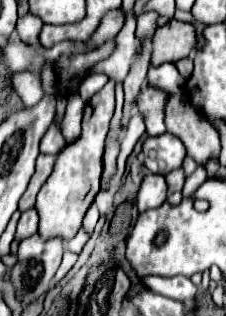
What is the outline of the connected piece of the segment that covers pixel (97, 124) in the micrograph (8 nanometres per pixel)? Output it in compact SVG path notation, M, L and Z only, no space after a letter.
M110 78L106 82L106 86L88 100L88 104L84 108L80 136L74 142L66 144L56 154L54 170L38 192L38 198L36 198L36 212L40 216L38 234L44 240L62 238L64 242L68 242L80 230L82 218L84 218L88 206L94 202L94 196L100 190L104 138L106 138L112 114L114 114L114 80Z

